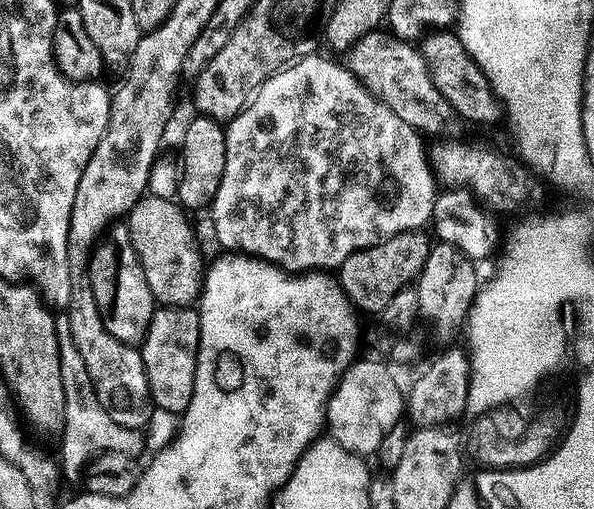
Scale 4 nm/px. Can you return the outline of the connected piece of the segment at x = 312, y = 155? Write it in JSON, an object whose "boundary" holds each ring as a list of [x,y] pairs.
{"boundary":[[[313,53],[305,55],[303,59],[298,59],[294,63],[289,63],[287,67],[280,71],[274,72],[270,78],[265,79],[259,87],[256,88],[253,96],[249,99],[248,104],[238,112],[233,119],[227,120],[224,127],[225,147],[226,147],[226,161],[222,169],[222,179],[218,181],[218,189],[214,193],[210,204],[210,212],[212,211],[212,231],[216,234],[216,239],[221,243],[223,250],[228,253],[243,253],[246,255],[255,255],[258,259],[265,259],[267,263],[275,263],[276,266],[281,267],[282,270],[289,273],[303,273],[306,271],[318,271],[321,269],[336,269],[339,268],[340,263],[344,262],[346,257],[358,250],[364,250],[367,247],[374,246],[378,242],[382,242],[386,238],[392,238],[396,234],[401,234],[403,231],[413,231],[415,229],[423,228],[425,224],[431,220],[432,210],[438,194],[438,180],[432,173],[432,165],[430,162],[429,152],[426,150],[426,143],[422,138],[421,132],[415,131],[410,125],[406,125],[406,121],[402,121],[402,117],[398,117],[398,113],[394,113],[394,109],[390,109],[382,101],[378,101],[378,97],[374,97],[365,87],[357,81],[354,73],[350,73],[347,66],[343,62],[335,63],[332,59],[327,59],[321,53]]]}

